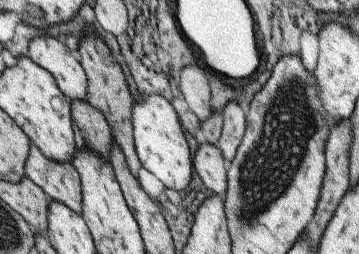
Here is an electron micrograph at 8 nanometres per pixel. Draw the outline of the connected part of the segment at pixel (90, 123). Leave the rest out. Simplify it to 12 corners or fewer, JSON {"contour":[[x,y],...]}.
{"contour":[[73,100],[71,119],[87,150],[107,160],[113,137],[104,115]]}

